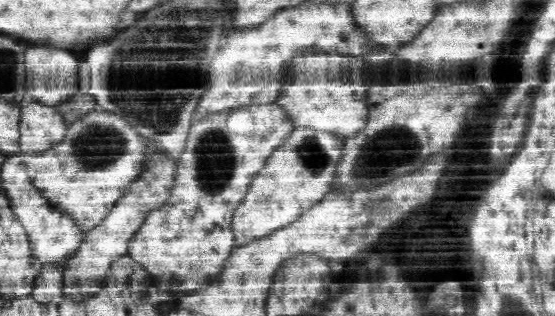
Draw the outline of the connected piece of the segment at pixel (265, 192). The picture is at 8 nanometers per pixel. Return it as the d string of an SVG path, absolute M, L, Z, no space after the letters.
M294 127L292 133L274 149L264 169L256 174L237 210L231 225L238 246L256 241L268 233L293 223L328 193L340 160L340 140L334 133L313 127Z

